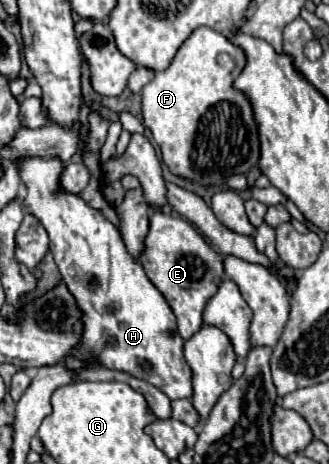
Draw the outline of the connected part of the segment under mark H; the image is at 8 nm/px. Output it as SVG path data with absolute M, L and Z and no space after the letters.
M28 158L18 162L18 166L22 182L28 188L24 210L34 214L46 228L62 280L84 312L84 336L74 354L80 358L96 358L102 366L146 380L160 388L170 400L190 398L192 374L182 354L184 340L178 336L176 316L160 290L152 286L142 266L128 254L118 228L82 198L58 188L58 178L64 168L62 160Z

